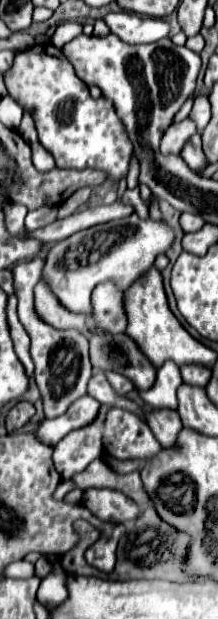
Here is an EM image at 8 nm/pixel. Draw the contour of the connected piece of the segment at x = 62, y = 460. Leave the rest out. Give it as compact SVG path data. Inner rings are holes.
M110 407L98 411L98 419L82 431L70 431L66 439L58 441L54 447L54 467L62 479L70 479L74 473L84 471L96 457L102 457L102 419Z

